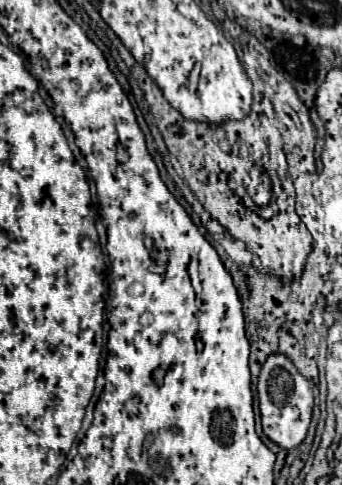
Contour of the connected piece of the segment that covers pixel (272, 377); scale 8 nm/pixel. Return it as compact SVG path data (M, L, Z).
M271 354L261 368L257 392L259 392L263 434L281 448L299 446L307 436L307 428L311 422L311 412L313 412L313 392L309 382L297 372L297 368L287 356Z

